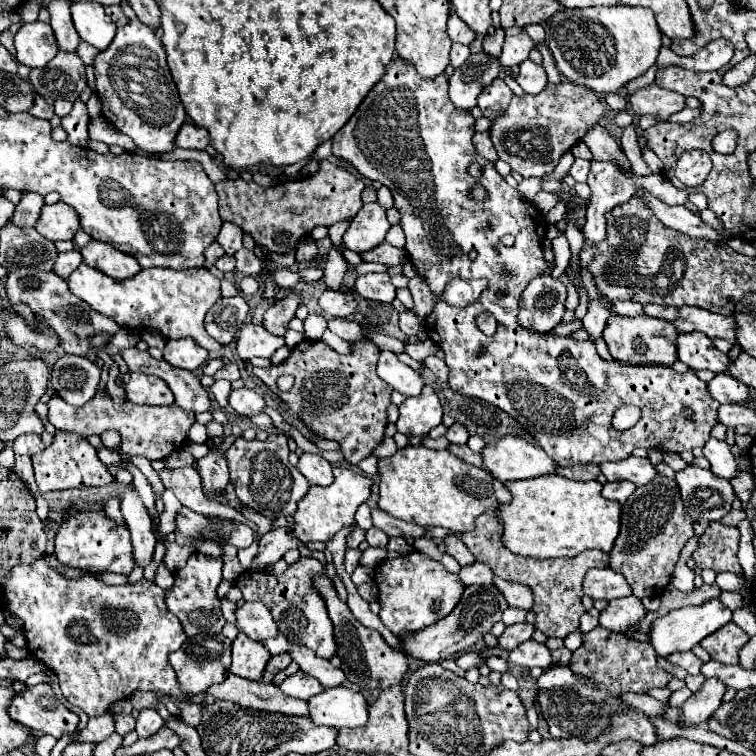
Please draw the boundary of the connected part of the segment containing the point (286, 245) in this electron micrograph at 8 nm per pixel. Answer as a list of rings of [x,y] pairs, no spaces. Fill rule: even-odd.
[[[330,161],[320,163],[320,171],[312,177],[286,180],[276,183],[268,189],[258,187],[254,181],[244,179],[226,179],[216,183],[216,193],[220,197],[220,217],[222,221],[236,223],[244,233],[252,235],[254,243],[266,247],[268,251],[288,253],[296,249],[298,241],[312,233],[318,225],[334,225],[338,221],[350,219],[362,207],[360,193],[364,181],[352,175],[350,171],[336,167]]]

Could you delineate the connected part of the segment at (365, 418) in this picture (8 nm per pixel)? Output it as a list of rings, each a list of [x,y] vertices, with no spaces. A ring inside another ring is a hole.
[[[324,341],[298,343],[290,357],[266,369],[254,367],[254,375],[266,383],[302,421],[304,425],[322,439],[338,441],[338,451],[350,465],[358,465],[362,459],[370,457],[374,447],[382,443],[386,429],[386,407],[390,405],[392,387],[376,375],[378,347],[370,341],[356,341],[350,355],[340,355]],[[284,373],[294,375],[296,383],[292,391],[280,393],[276,389],[276,379]]]

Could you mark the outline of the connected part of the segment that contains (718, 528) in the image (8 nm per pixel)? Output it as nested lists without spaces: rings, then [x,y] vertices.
[[[712,521],[700,537],[700,547],[694,551],[694,563],[698,569],[732,571],[742,575],[742,567],[738,563],[738,541],[740,531],[736,527],[728,527],[720,521]]]

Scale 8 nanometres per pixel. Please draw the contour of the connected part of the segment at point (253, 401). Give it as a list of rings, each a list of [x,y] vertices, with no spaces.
[[[242,387],[242,389],[232,389],[230,391],[228,405],[234,411],[238,411],[240,415],[254,415],[254,413],[260,413],[264,409],[264,399],[258,393]]]

